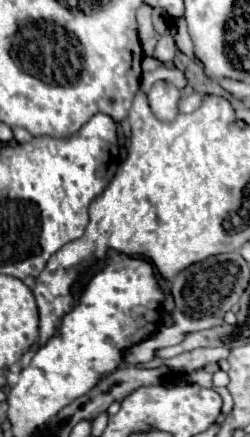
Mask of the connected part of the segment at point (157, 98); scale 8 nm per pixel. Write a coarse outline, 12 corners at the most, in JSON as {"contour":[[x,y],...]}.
{"contour":[[157,82],[149,90],[149,106],[159,120],[177,116],[179,90]]}

